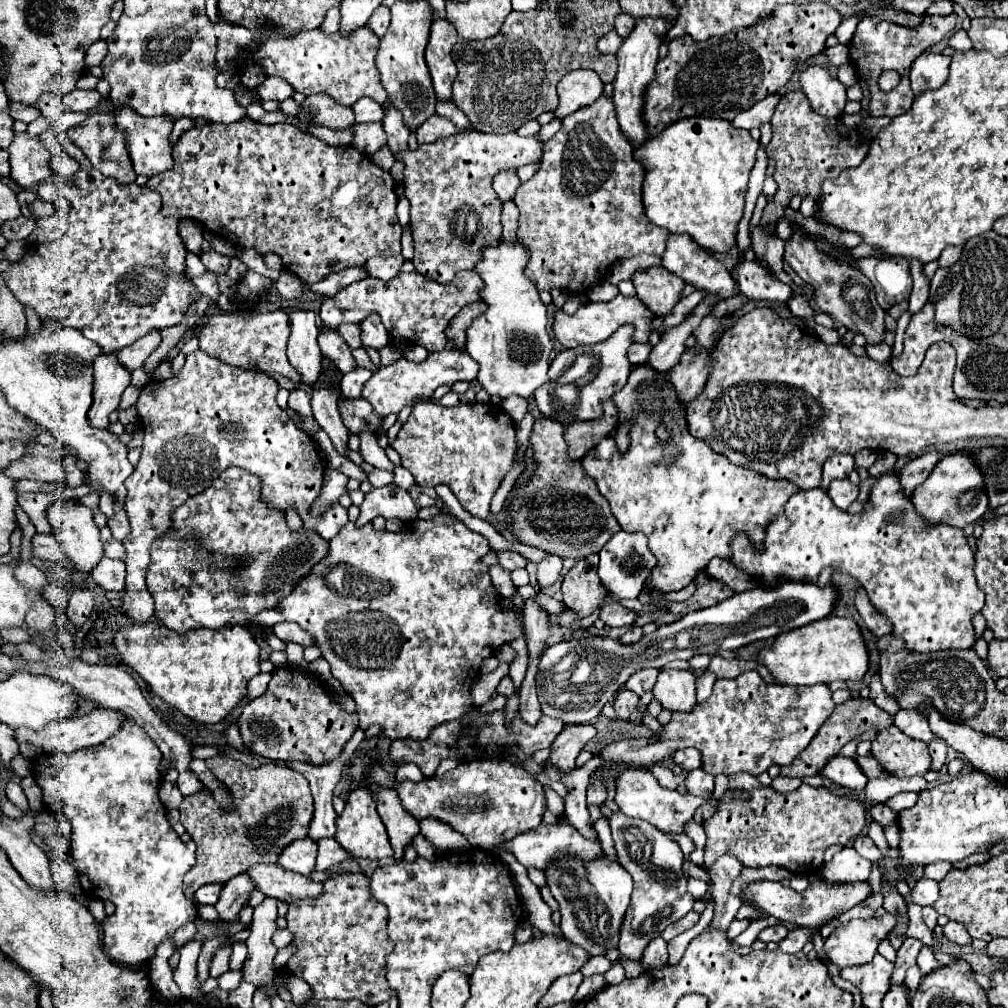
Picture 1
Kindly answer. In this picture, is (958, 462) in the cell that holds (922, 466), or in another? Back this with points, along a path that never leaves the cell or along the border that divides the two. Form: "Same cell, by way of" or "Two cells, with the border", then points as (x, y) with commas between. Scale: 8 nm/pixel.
Two cells, with the border (910, 499), (913, 491), (923, 481), (926, 481), (927, 477), (933, 472), (935, 465), (940, 461), (941, 455)

